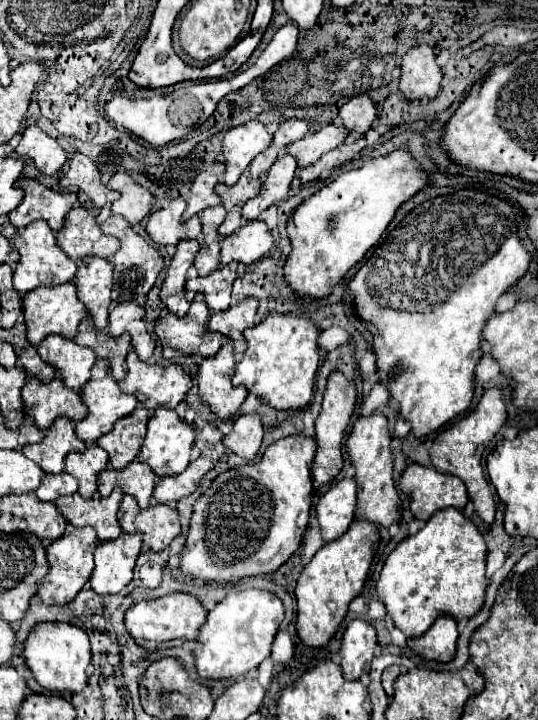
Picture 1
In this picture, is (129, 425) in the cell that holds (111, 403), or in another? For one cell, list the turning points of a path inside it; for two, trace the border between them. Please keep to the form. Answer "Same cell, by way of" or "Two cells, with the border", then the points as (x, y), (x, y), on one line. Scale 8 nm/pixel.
Two cells, with the border (96, 443), (98, 438), (113, 430), (114, 424), (118, 420), (131, 414), (140, 404)

